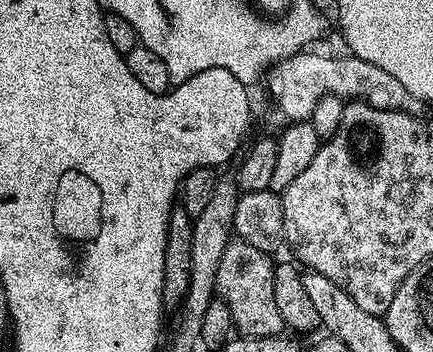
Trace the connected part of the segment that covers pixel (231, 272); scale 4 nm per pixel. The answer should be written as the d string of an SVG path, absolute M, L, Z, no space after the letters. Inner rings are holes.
M238 238L232 239L225 246L221 260L217 266L215 290L218 299L229 306L229 314L233 314L236 333L244 336L278 336L284 331L281 314L277 311L277 301L273 299L273 274L275 264L266 252L257 250L257 246L249 246L249 242Z

